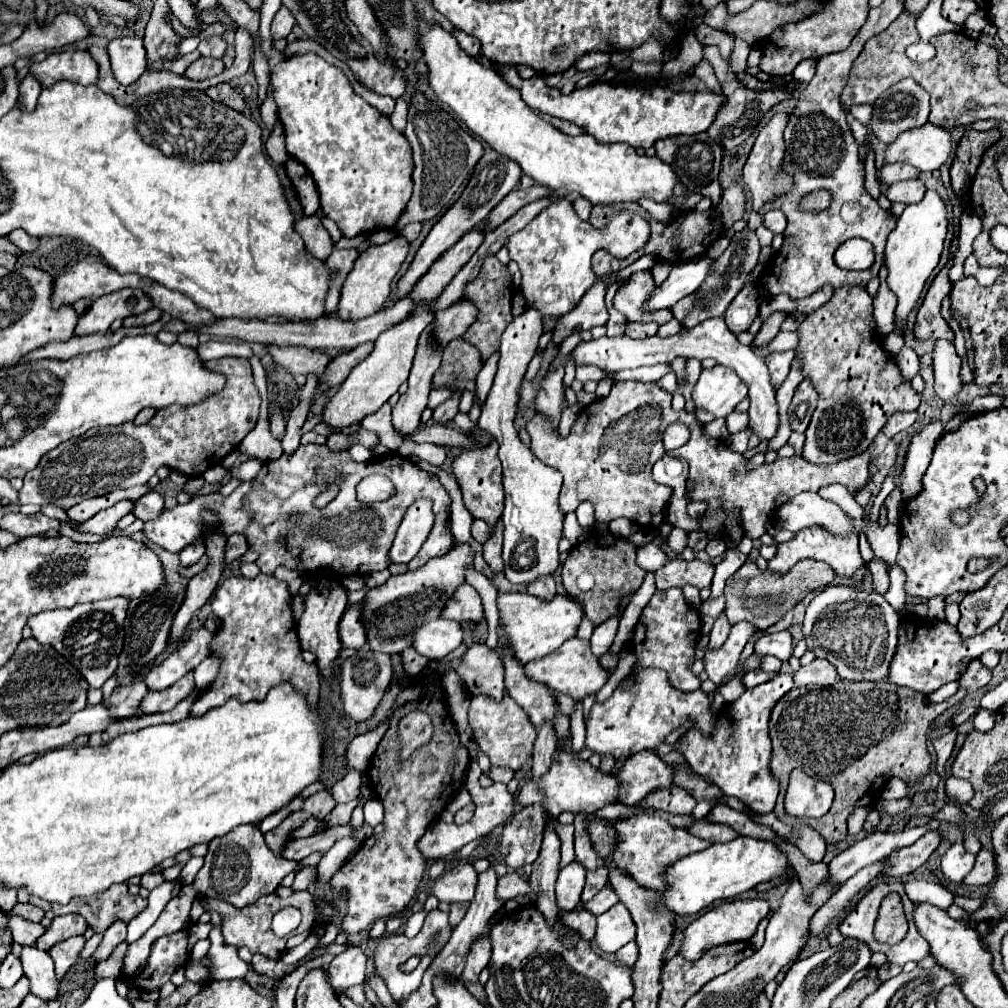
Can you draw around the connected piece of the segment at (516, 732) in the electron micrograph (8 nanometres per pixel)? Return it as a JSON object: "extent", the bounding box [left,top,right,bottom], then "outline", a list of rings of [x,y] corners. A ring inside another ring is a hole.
{"extent":[468,693,536,769],"outline":[[[507,693],[502,703],[494,701],[488,695],[476,695],[472,697],[472,705],[468,711],[470,727],[474,729],[474,737],[480,745],[480,749],[490,757],[490,763],[496,767],[508,767],[508,769],[522,769],[524,763],[532,757],[536,729],[528,723],[528,717],[524,715],[524,709],[516,705]]]}

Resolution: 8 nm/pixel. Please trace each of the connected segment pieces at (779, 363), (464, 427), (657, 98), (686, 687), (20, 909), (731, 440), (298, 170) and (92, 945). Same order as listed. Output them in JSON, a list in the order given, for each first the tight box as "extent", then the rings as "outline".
[{"extent":[766,351,794,389],"outline":[[[794,351],[770,353],[770,355],[766,357],[766,363],[768,363],[770,375],[772,375],[772,387],[774,387],[774,389],[778,389],[778,387],[782,385],[782,381],[786,379],[792,359],[794,359]]]},{"extent":[454,412,477,433],"outline":[[[458,412],[454,417],[454,423],[465,433],[471,432],[477,426],[477,423],[471,421],[467,413],[462,412]]]},{"extent":[492,65,724,149],"outline":[[[496,65],[492,67],[500,73],[500,77],[514,89],[520,89],[522,99],[528,107],[538,109],[542,113],[566,119],[576,123],[584,133],[592,135],[598,143],[630,143],[632,147],[648,149],[656,141],[676,135],[692,135],[696,131],[706,131],[716,115],[716,107],[724,101],[724,97],[714,91],[704,93],[674,93],[668,87],[640,87],[640,85],[612,85],[612,83],[596,83],[584,89],[574,89],[570,95],[562,95],[558,89],[548,87],[540,75],[532,79],[518,77],[516,67]]]},{"extent":[618,589,700,691],"outline":[[[666,589],[656,591],[650,599],[650,603],[642,609],[642,615],[634,629],[630,631],[630,639],[626,641],[626,649],[632,649],[636,655],[636,663],[632,667],[632,673],[620,681],[618,687],[630,687],[634,681],[634,675],[646,667],[658,667],[668,671],[672,685],[680,691],[696,691],[700,689],[700,679],[692,671],[694,661],[694,649],[700,635],[700,613],[686,605],[682,589]]]},{"extent":[14,903,44,923],"outline":[[[22,903],[16,905],[14,913],[24,915],[28,921],[34,921],[34,923],[38,923],[38,921],[42,919],[42,915],[44,915],[44,911],[42,911],[40,907],[34,907],[34,905],[22,905]]]},{"extent":[728,429,754,453],"outline":[[[744,429],[744,431],[736,433],[736,435],[730,435],[728,437],[728,447],[736,449],[738,453],[746,453],[748,451],[748,441],[750,441],[752,435],[754,435],[752,429]]]},{"extent":[286,159,320,215],"outline":[[[288,159],[288,161],[286,161],[286,171],[288,171],[292,183],[294,183],[296,189],[298,189],[298,197],[300,197],[300,201],[302,201],[304,213],[306,213],[306,215],[316,213],[316,211],[320,209],[318,191],[316,191],[314,179],[312,179],[310,173],[306,171],[306,167],[300,165],[296,159]]]},{"extent":[80,933,104,961],"outline":[[[96,933],[96,935],[92,935],[92,937],[86,941],[86,945],[84,945],[82,953],[80,953],[80,961],[88,959],[88,957],[96,951],[96,947],[98,947],[98,945],[100,945],[100,941],[102,941],[102,937],[104,937],[104,933]]]}]

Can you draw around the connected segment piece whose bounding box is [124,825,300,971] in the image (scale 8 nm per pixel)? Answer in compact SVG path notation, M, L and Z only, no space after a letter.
M240 825L240 827L236 827L236 831L232 831L224 837L212 839L208 843L208 853L204 857L204 865L198 871L196 879L190 885L184 885L180 889L180 893L164 907L158 921L138 941L130 943L128 955L124 957L124 965L128 967L128 971L140 971L140 967L144 967L144 959L148 959L152 941L156 941L162 935L170 935L174 931L184 929L190 921L188 911L190 911L190 905L196 899L196 895L222 899L222 901L232 903L234 907L246 907L250 903L254 903L258 897L270 895L288 873L298 869L298 865L300 863L296 863L296 861L276 857L264 843L264 835L260 833L260 829L256 825Z

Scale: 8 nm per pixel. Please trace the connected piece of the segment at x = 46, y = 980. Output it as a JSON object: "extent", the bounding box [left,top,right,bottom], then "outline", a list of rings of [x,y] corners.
{"extent":[20,945,58,999],"outline":[[[22,945],[20,961],[24,975],[32,981],[32,993],[40,995],[40,999],[54,999],[58,995],[58,981],[54,975],[52,957],[32,945]]]}

